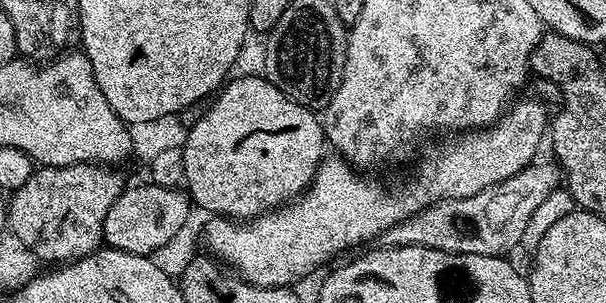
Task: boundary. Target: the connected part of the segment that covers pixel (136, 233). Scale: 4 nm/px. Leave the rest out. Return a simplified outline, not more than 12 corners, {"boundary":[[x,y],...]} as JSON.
{"boundary":[[126,187],[102,239],[151,256],[191,216],[182,189]]}

